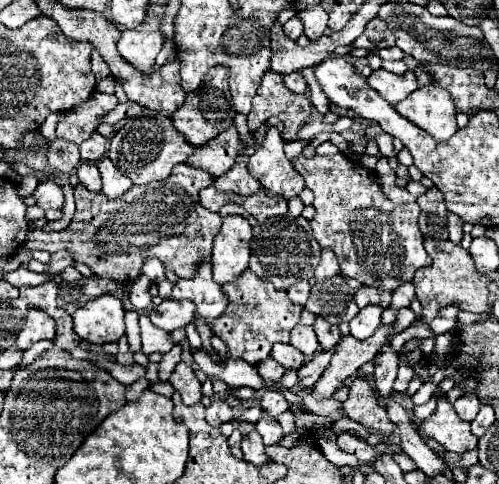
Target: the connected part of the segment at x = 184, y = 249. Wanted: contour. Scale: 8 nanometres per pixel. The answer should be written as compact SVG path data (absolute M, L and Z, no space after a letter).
M181 163L167 179L167 193L155 191L153 185L133 185L123 197L107 199L103 193L77 185L77 211L71 223L63 231L31 229L25 247L49 253L69 249L77 263L85 263L95 275L119 283L135 281L149 257L161 259L167 271L177 277L191 279L197 273L197 263L211 259L213 241L221 227L221 215L207 211L199 201L199 191L213 185L213 181L209 171L197 171Z

